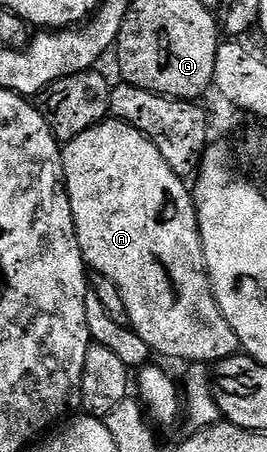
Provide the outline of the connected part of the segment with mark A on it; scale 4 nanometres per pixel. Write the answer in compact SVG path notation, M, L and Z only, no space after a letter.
M110 117L92 129L80 133L80 137L76 137L72 142L65 144L62 147L62 164L66 178L66 192L72 209L72 221L76 229L78 244L82 250L82 260L86 262L87 268L91 272L108 277L108 281L112 281L112 285L116 285L116 289L120 289L120 297L124 297L124 305L128 309L130 327L150 346L151 352L155 356L163 355L166 359L183 359L183 364L186 365L191 363L217 365L221 359L239 354L238 338L228 325L228 321L216 301L214 290L210 284L210 275L206 271L202 234L198 228L196 200L191 188L168 165L168 161L164 161L161 146L144 133L140 133L132 125L120 123L117 119Z

